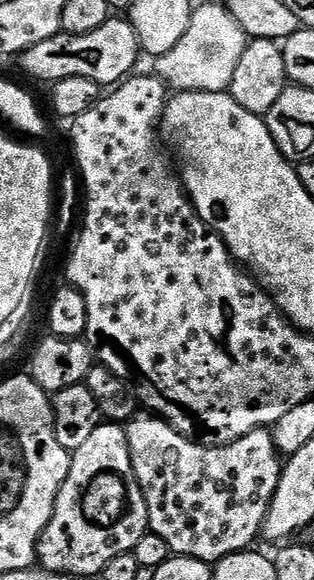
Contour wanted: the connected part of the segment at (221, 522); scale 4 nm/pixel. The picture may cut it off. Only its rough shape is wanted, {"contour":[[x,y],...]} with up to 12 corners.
{"contour":[[127,422],[148,527],[215,563],[261,536],[282,454],[268,429],[200,445]]}

